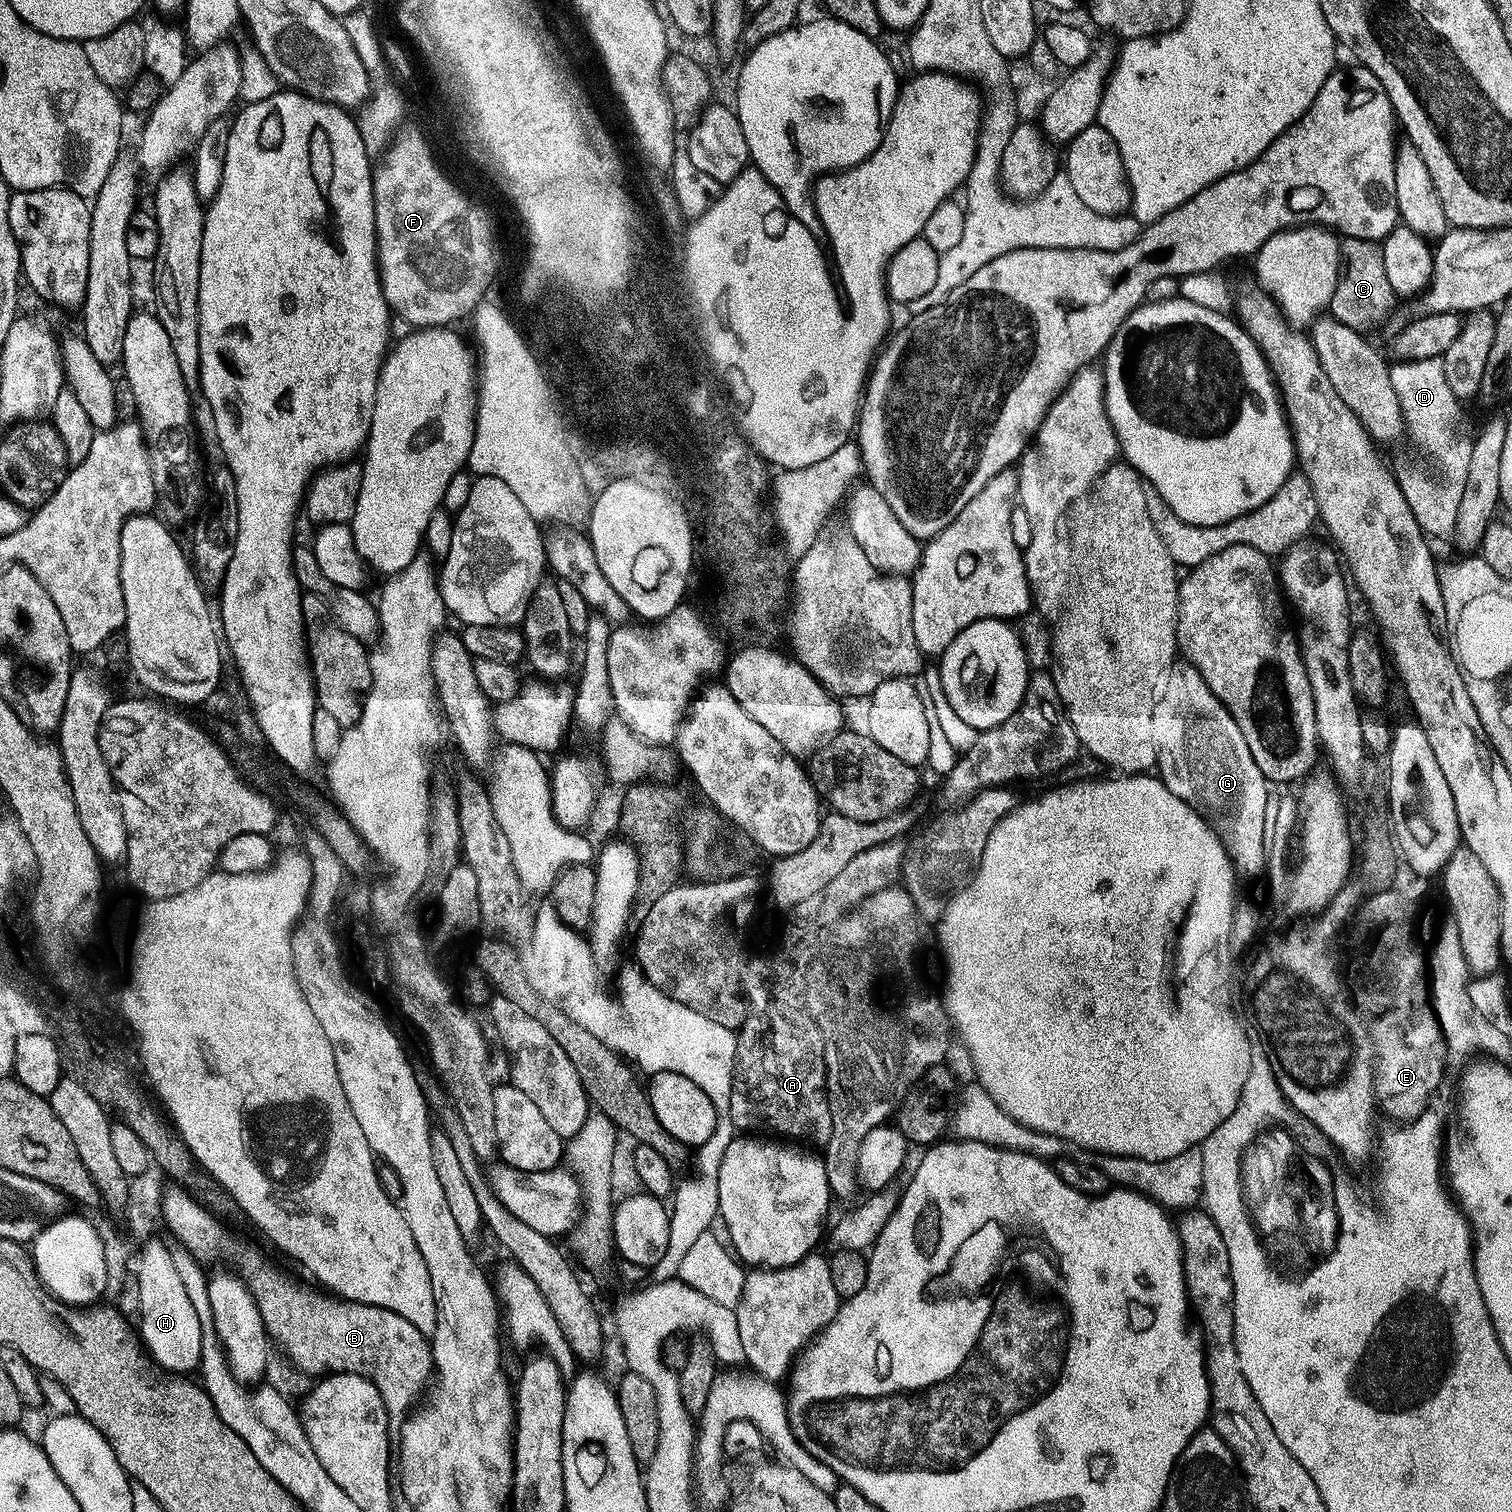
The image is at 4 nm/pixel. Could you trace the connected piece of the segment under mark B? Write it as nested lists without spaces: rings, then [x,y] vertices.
[[[256,1248],[242,1249],[236,1256],[236,1268],[239,1279],[248,1287],[258,1306],[258,1314],[262,1314],[262,1322],[269,1337],[274,1341],[275,1347],[277,1344],[281,1348],[279,1351],[282,1356],[292,1364],[296,1372],[313,1378],[333,1372],[349,1372],[374,1382],[386,1406],[389,1433],[399,1433],[400,1427],[410,1415],[412,1399],[416,1395],[419,1397],[429,1387],[434,1376],[429,1337],[424,1336],[418,1330],[418,1326],[414,1326],[414,1322],[402,1318],[402,1314],[394,1314],[394,1310],[386,1310],[373,1304],[359,1304],[329,1294],[319,1287],[316,1289],[308,1284],[299,1284],[294,1277],[287,1276],[274,1261],[267,1260]]]

